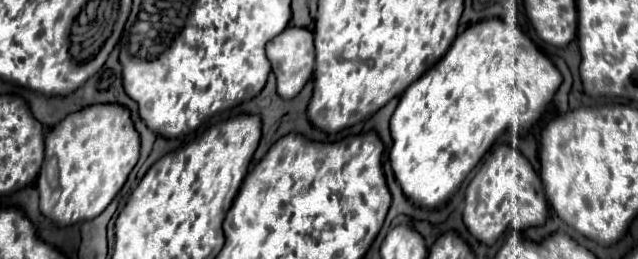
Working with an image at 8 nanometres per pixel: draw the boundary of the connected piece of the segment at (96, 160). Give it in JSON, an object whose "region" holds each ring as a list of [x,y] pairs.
{"region":[[[91,105],[67,115],[45,137],[45,161],[37,179],[41,213],[59,227],[101,215],[139,161],[141,141],[121,105]]]}

